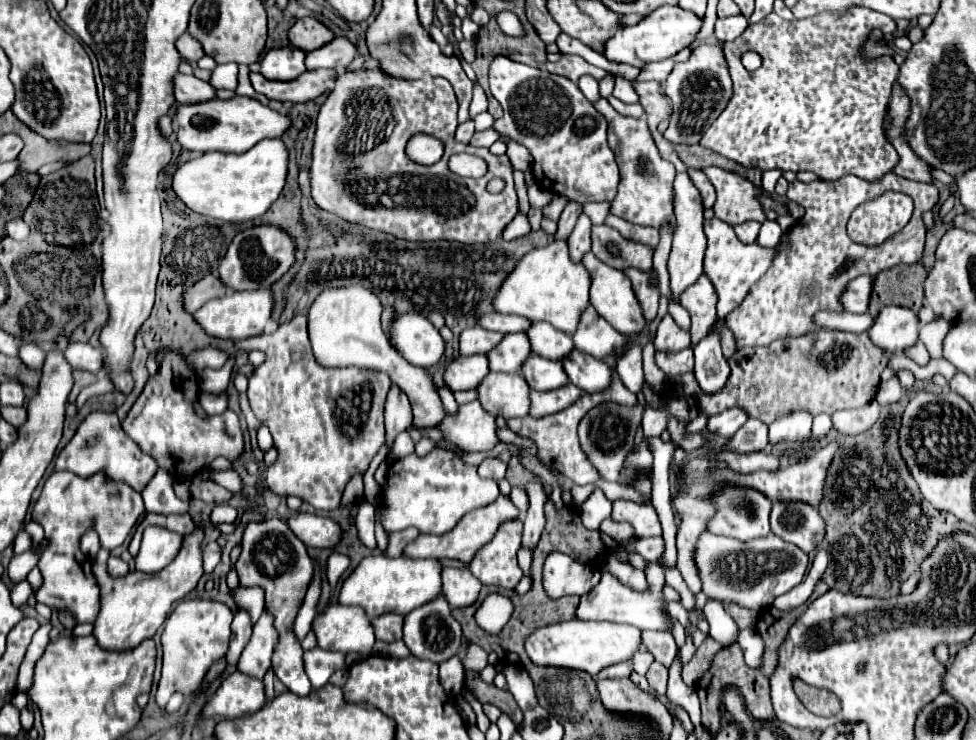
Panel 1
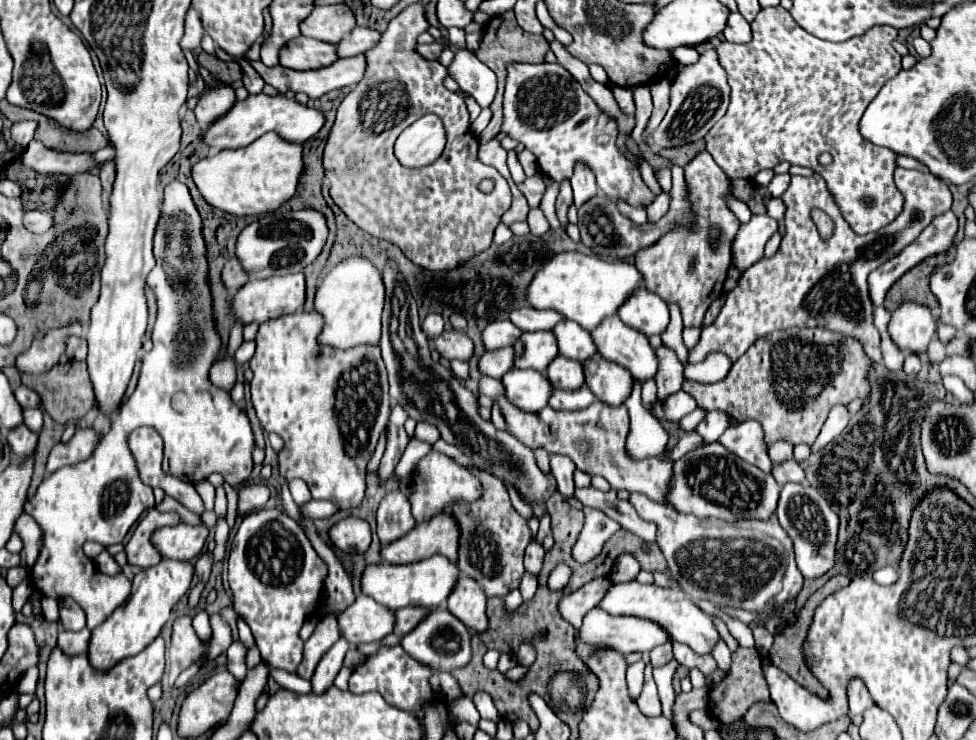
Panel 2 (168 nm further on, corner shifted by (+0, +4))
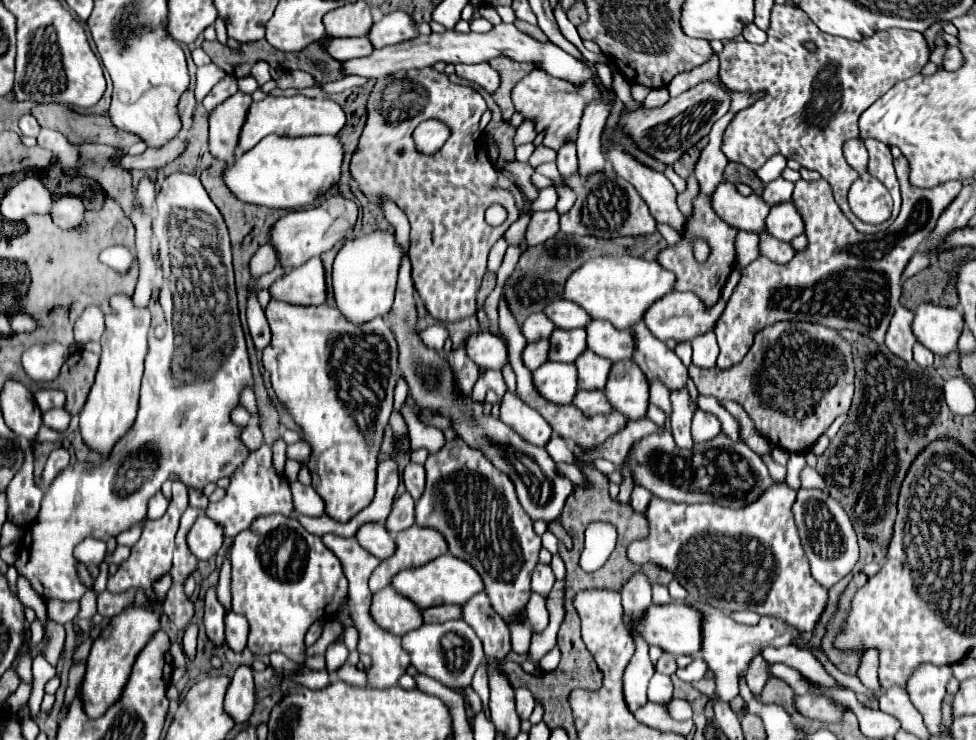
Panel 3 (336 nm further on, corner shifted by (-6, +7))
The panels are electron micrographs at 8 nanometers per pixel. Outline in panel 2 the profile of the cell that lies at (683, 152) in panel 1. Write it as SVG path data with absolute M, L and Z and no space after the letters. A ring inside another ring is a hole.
M698 140L694 144L686 144L682 148L668 148L668 150L660 150L662 158L670 158L672 164L676 166L686 166L698 152L705 150L705 141Z

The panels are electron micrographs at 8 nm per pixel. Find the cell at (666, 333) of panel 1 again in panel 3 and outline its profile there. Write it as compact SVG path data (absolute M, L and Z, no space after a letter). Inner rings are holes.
M688 389L670 391L670 403L672 403L670 425L672 425L674 441L680 449L690 449L694 445L692 435L690 435L690 425L692 425L694 413L696 413L696 405L692 403Z

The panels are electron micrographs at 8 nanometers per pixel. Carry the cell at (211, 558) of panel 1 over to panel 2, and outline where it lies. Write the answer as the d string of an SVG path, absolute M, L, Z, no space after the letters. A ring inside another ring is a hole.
M206 552L198 558L196 562L196 574L200 578L200 582L208 582L208 576L210 576L210 570L212 570L212 554Z

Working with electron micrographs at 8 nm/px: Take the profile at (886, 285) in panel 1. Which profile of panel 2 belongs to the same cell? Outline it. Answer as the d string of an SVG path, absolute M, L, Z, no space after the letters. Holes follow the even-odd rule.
M936 254L908 270L886 294L884 306L894 312L902 302L918 302L928 308L938 308L938 300L930 294L930 274L946 262L946 254Z

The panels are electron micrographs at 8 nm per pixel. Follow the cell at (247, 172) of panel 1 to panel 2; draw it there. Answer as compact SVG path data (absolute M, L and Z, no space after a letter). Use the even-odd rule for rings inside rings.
M268 132L254 140L250 146L238 150L222 150L216 156L208 156L196 162L192 168L192 178L210 206L236 216L252 216L274 212L284 202L288 202L298 188L302 170L302 146L286 142L278 138L278 134Z

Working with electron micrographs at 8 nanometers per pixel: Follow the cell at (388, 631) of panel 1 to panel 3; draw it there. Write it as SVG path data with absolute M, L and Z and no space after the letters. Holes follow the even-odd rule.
M434 605L422 609L424 623L444 623L450 619L460 619L460 605Z

